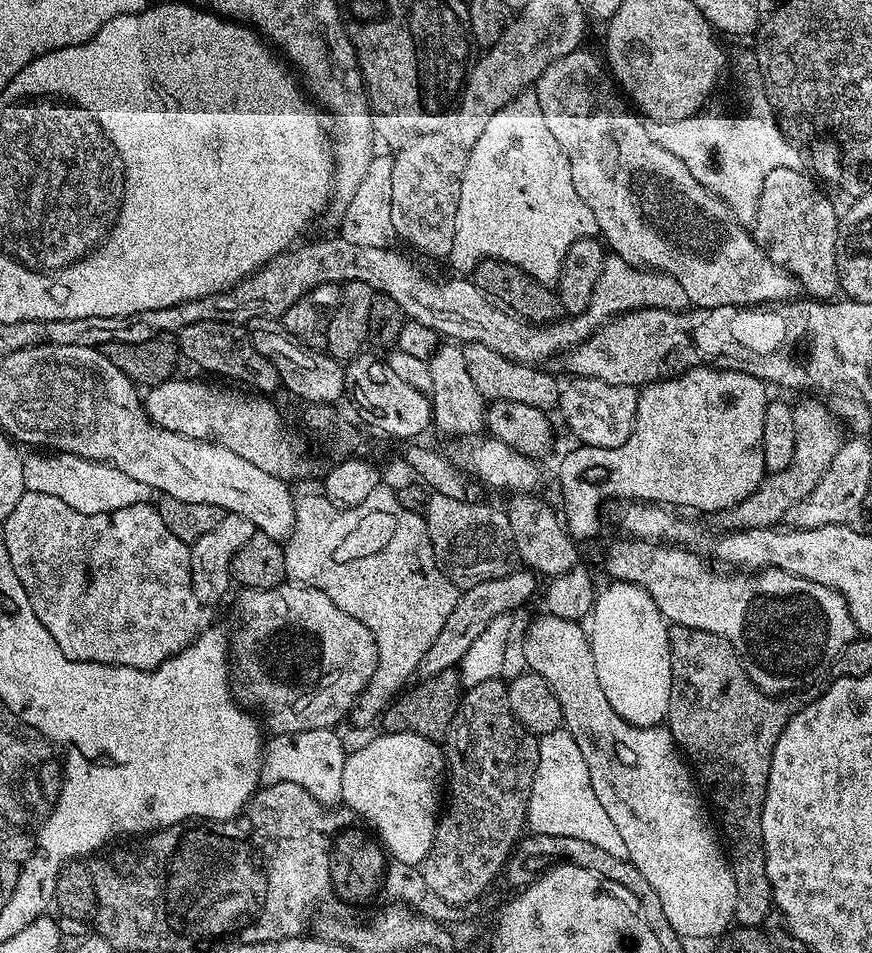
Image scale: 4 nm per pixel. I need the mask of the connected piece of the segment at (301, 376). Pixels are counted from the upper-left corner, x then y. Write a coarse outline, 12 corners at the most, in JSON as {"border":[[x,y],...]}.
{"border":[[275,319],[251,321],[252,344],[283,391],[309,405],[345,395],[344,364],[293,340]]}

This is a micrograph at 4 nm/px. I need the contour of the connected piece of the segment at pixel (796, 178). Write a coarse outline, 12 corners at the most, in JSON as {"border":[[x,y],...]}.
{"border":[[771,170],[751,231],[817,301],[840,292],[838,208]]}

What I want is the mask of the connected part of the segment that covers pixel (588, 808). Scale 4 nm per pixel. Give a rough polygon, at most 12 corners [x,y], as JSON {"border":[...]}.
{"border":[[567,727],[539,737],[527,827],[627,857]]}

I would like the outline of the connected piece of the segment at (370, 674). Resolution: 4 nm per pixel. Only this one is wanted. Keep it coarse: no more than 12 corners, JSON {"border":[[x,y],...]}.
{"border":[[322,590],[239,594],[236,703],[272,736],[335,729],[378,666]]}

